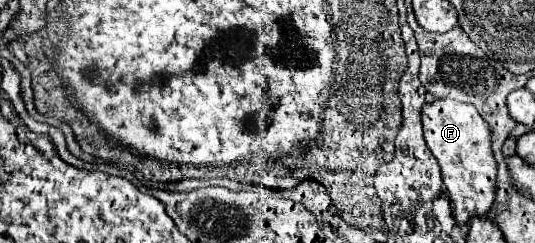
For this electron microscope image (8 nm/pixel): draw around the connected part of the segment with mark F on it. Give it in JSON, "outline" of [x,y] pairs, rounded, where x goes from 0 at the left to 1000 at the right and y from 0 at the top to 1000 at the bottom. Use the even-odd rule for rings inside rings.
{"outline":[[[811,412],[789,444],[789,510],[793,568],[826,691],[826,741],[837,782],[837,815],[845,831],[845,889],[856,922],[875,922],[890,889],[905,889],[923,831],[923,741],[927,741],[927,658],[920,642],[916,601],[916,519],[893,469],[882,428],[852,420],[852,412]]]}

